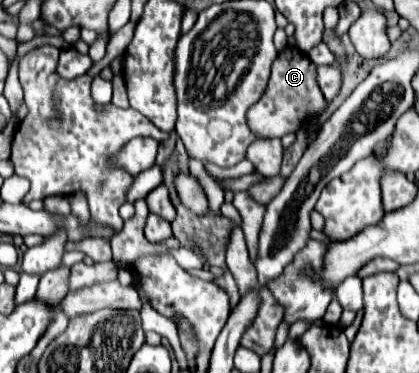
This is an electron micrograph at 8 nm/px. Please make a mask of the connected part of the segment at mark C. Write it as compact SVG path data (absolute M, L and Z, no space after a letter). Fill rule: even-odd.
M286 45L272 63L270 81L262 99L248 111L248 125L258 137L284 137L286 133L296 133L300 129L304 113L322 113L324 107L324 95L316 85L316 65L308 61L304 51L294 45Z

